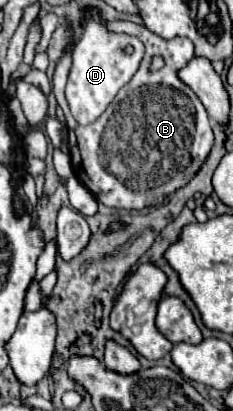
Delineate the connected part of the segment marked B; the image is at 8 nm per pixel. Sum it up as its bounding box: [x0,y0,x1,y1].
[55,22,213,208]

